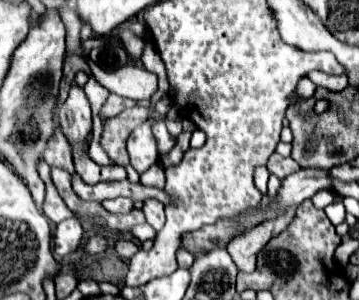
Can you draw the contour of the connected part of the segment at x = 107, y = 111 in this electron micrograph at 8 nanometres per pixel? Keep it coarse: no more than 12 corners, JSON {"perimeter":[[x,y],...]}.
{"perimeter":[[110,94],[100,108],[100,118],[112,118],[120,110],[136,106],[134,100]]}

